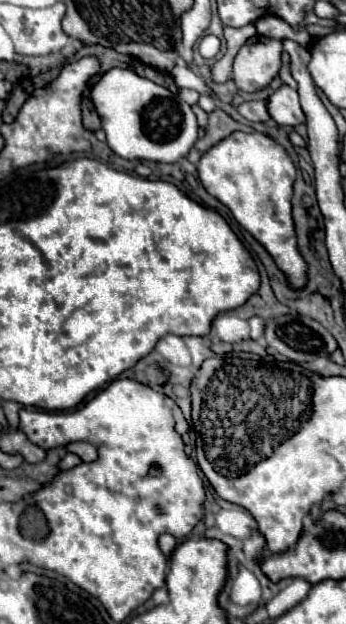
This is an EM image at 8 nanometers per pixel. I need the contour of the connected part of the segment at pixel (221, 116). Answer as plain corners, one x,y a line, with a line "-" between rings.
215,109
211,115
209,115
209,125
205,129
205,135
193,145
193,149
189,151
189,161
191,163
197,163
201,159
201,155
211,149
213,145
217,145
221,139
225,139
227,135
231,135
233,131
245,131
245,125
237,123
235,119
231,119
225,111
221,109

